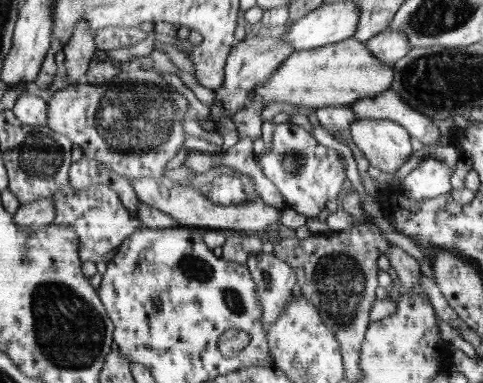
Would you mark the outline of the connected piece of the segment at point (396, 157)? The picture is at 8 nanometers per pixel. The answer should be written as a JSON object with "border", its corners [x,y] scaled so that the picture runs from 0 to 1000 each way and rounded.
{"border":[[[733,313],[723,342],[764,428],[789,449],[820,452],[853,402],[849,342],[814,313]]]}

